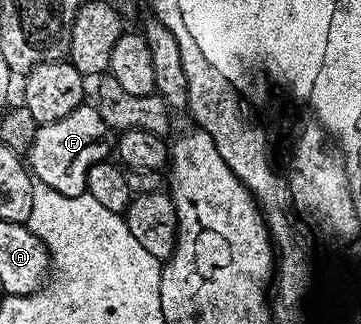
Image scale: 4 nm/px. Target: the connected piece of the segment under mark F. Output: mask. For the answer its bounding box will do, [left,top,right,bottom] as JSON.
[27,102,111,195]

